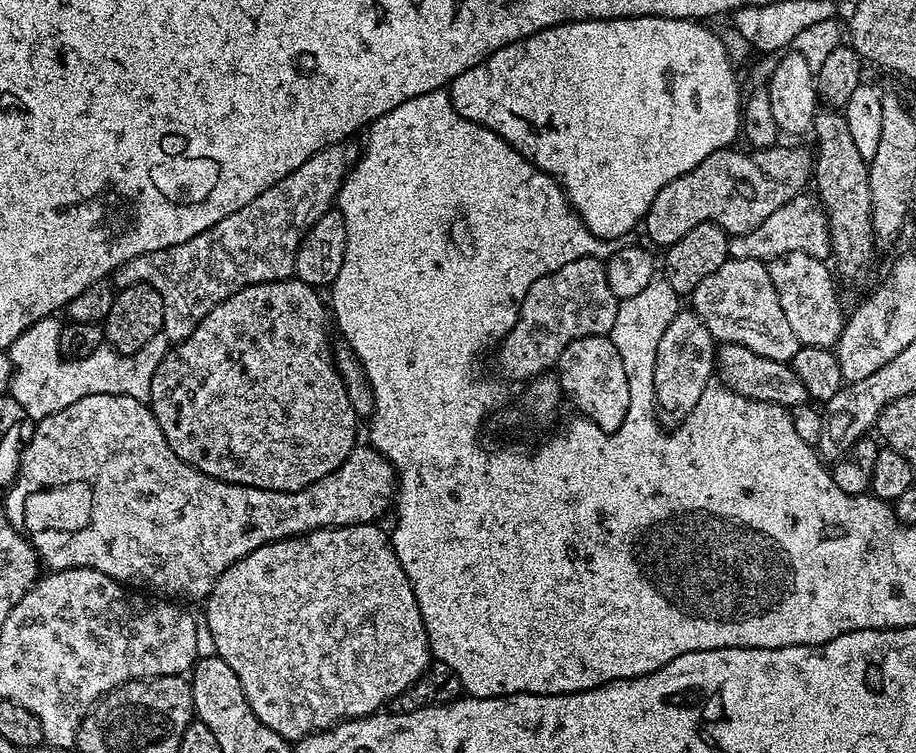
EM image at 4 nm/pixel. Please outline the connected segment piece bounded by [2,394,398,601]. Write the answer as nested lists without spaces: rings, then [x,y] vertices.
[[[90,394],[86,398],[78,398],[78,402],[70,402],[70,406],[66,406],[66,410],[58,410],[58,414],[50,414],[46,418],[35,421],[24,446],[24,455],[20,458],[20,470],[16,474],[16,482],[7,489],[5,496],[8,497],[2,504],[2,510],[8,516],[10,523],[20,529],[24,537],[32,543],[33,550],[49,569],[93,568],[110,578],[127,582],[132,586],[149,584],[150,587],[157,588],[152,590],[168,598],[180,598],[176,596],[184,596],[188,592],[190,599],[203,601],[212,593],[216,579],[234,562],[258,550],[258,546],[268,544],[272,540],[287,540],[293,536],[302,536],[305,532],[316,532],[320,528],[341,528],[351,524],[371,524],[379,521],[381,519],[379,516],[387,508],[389,511],[393,507],[394,489],[397,484],[395,468],[380,451],[371,446],[353,448],[346,462],[338,466],[338,470],[326,474],[326,478],[318,478],[318,482],[297,492],[271,492],[261,488],[251,488],[245,484],[228,484],[225,480],[208,476],[204,472],[199,472],[194,466],[182,462],[182,458],[178,458],[174,450],[170,450],[170,442],[166,442],[162,434],[162,426],[158,426],[151,407],[145,401],[118,394]]]

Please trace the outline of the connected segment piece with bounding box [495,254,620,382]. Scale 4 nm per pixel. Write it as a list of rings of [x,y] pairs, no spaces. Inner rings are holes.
[[[580,254],[569,258],[558,270],[538,278],[520,304],[520,317],[500,341],[496,364],[504,376],[512,380],[531,381],[547,373],[559,360],[562,350],[583,336],[608,336],[615,329],[620,305],[610,290],[605,261],[596,254]]]

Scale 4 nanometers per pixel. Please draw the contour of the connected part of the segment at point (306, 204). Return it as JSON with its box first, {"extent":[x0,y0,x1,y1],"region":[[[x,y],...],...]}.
{"extent":[114,142,358,342],"region":[[[352,142],[342,144],[330,144],[318,154],[314,154],[298,170],[286,174],[282,182],[270,186],[254,202],[242,206],[242,210],[234,210],[222,222],[210,226],[202,234],[190,238],[190,242],[182,242],[178,246],[170,246],[166,250],[154,250],[142,254],[138,258],[130,258],[122,267],[114,273],[114,283],[117,289],[129,287],[131,284],[149,284],[162,296],[165,307],[163,335],[169,341],[179,342],[185,340],[192,331],[230,294],[242,290],[246,286],[254,286],[262,282],[274,282],[275,280],[287,280],[296,271],[296,255],[300,249],[300,243],[304,241],[305,234],[312,229],[314,222],[322,218],[336,204],[336,195],[340,193],[340,187],[352,165],[358,159],[358,148]]]}

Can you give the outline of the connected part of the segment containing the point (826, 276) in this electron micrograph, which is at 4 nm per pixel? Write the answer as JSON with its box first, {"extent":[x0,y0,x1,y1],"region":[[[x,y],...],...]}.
{"extent":[767,252,846,349],"region":[[[801,252],[769,260],[767,266],[770,282],[774,282],[774,290],[778,294],[778,302],[782,302],[782,314],[786,314],[786,322],[790,322],[790,330],[794,330],[800,345],[835,349],[844,329],[846,308],[844,312],[840,305],[840,296],[832,281],[833,269],[825,261]]]}

